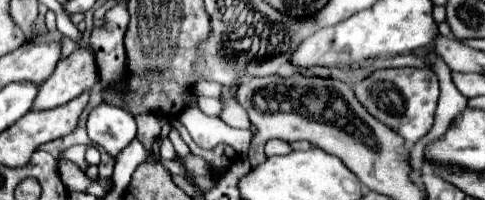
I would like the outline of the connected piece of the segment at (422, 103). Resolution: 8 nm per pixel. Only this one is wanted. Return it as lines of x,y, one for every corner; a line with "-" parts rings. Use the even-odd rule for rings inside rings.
386,68
376,70
354,88
360,104
382,124
400,134
408,144
416,144
422,136
428,134
434,122
434,112
440,96
438,78
430,68

